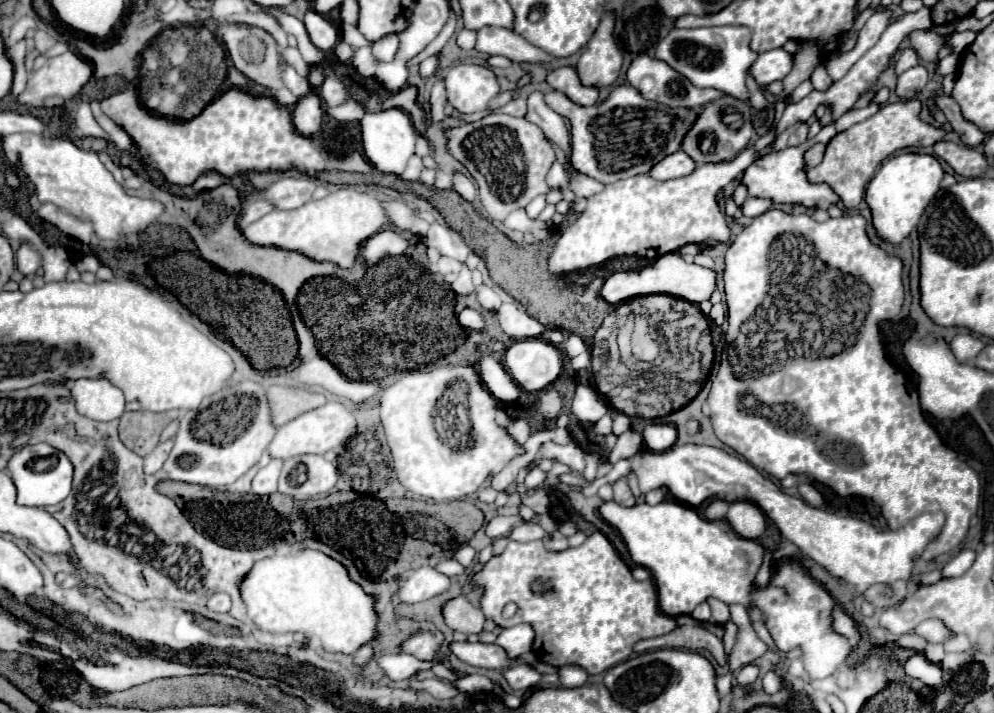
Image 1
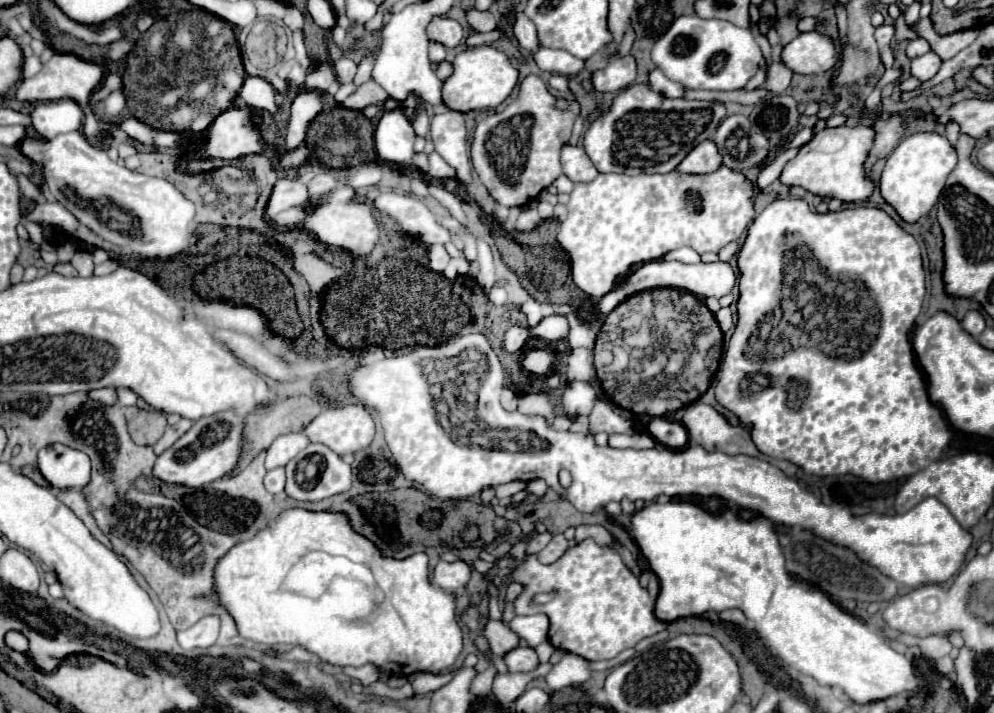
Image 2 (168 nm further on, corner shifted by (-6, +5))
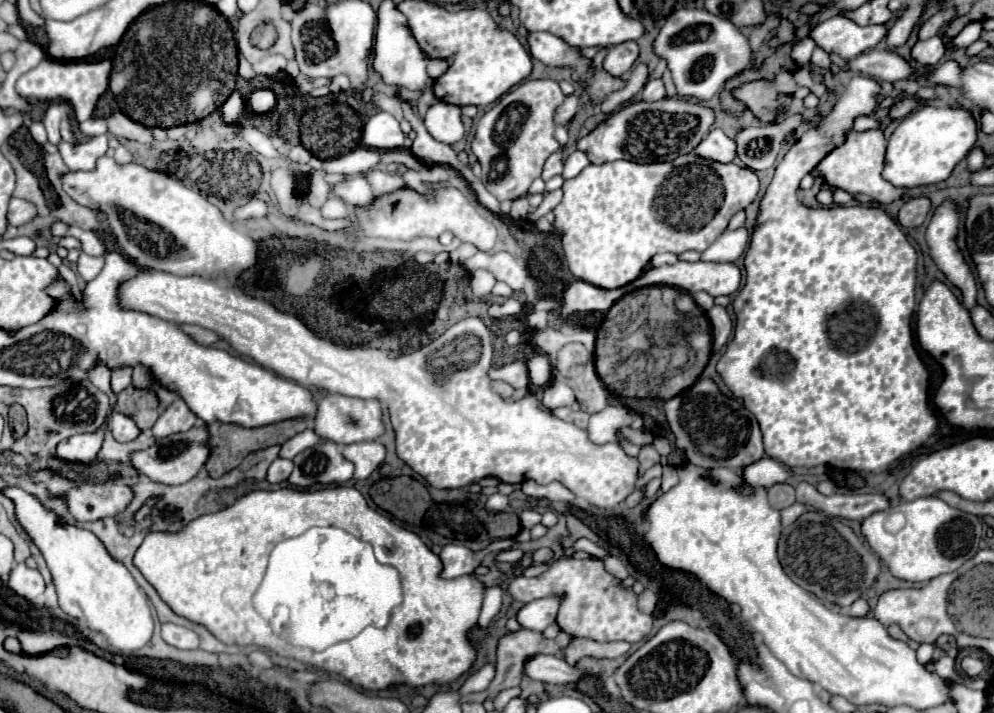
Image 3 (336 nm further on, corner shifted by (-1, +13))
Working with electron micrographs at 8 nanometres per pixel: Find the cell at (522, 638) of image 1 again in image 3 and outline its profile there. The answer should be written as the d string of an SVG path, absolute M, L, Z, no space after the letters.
M550 595L544 599L536 599L528 605L524 605L518 611L518 621L524 629L532 631L544 631L552 621L556 621L556 613L560 609L560 595Z

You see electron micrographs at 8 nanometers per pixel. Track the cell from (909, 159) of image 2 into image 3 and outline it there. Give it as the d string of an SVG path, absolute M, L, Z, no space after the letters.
M920 105L908 113L888 139L886 165L882 177L894 187L920 187L946 181L952 169L970 153L978 139L978 121L974 115L960 107Z

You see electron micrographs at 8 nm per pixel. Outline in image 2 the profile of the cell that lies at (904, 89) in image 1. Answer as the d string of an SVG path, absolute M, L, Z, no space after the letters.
M929 51L929 53L911 61L911 75L917 77L919 81L931 79L939 69L941 69L941 57L933 51Z

